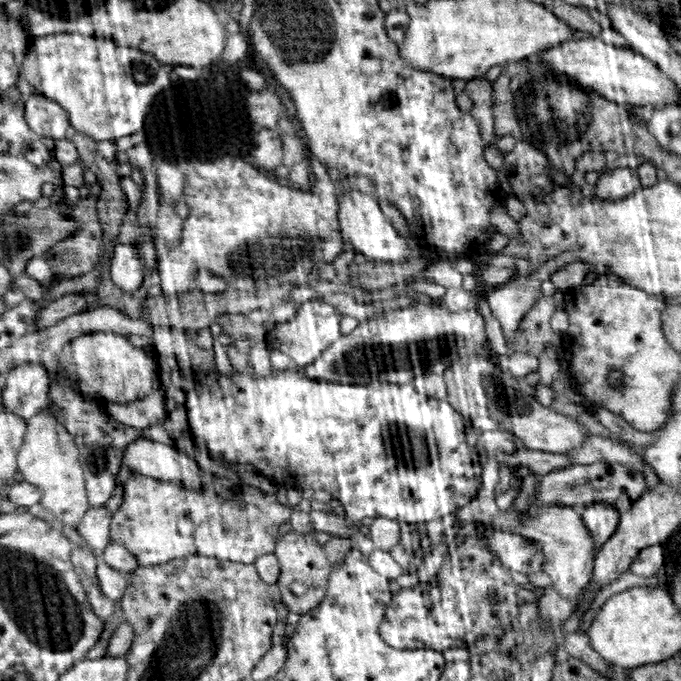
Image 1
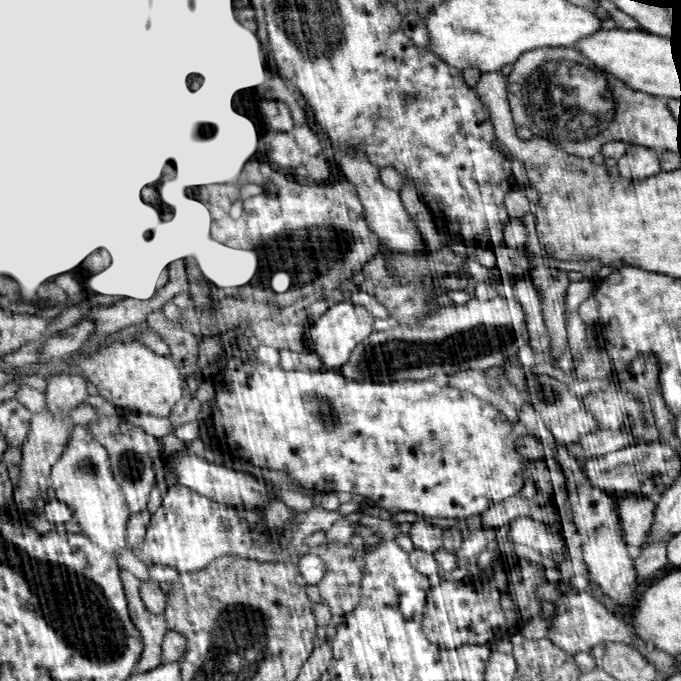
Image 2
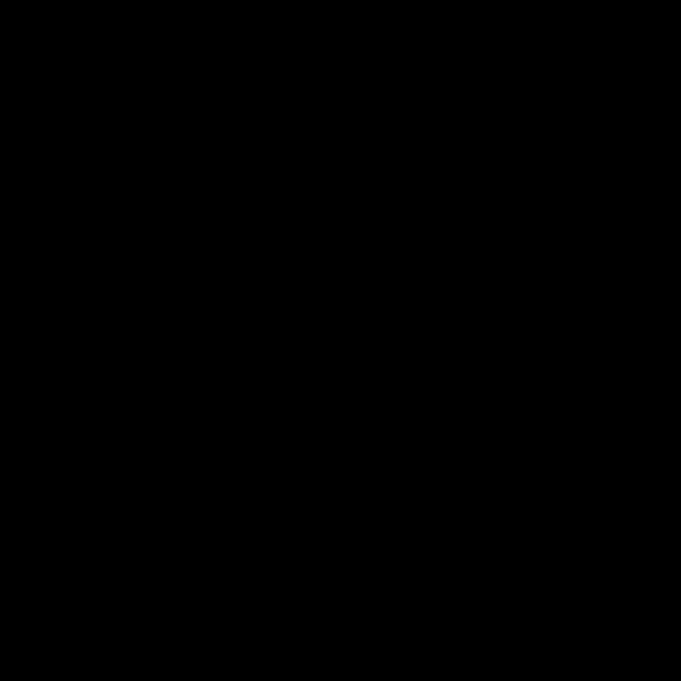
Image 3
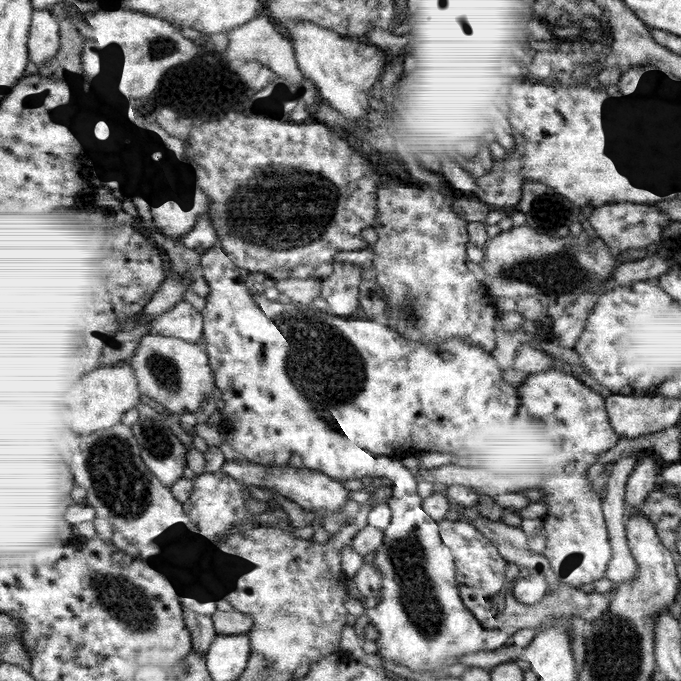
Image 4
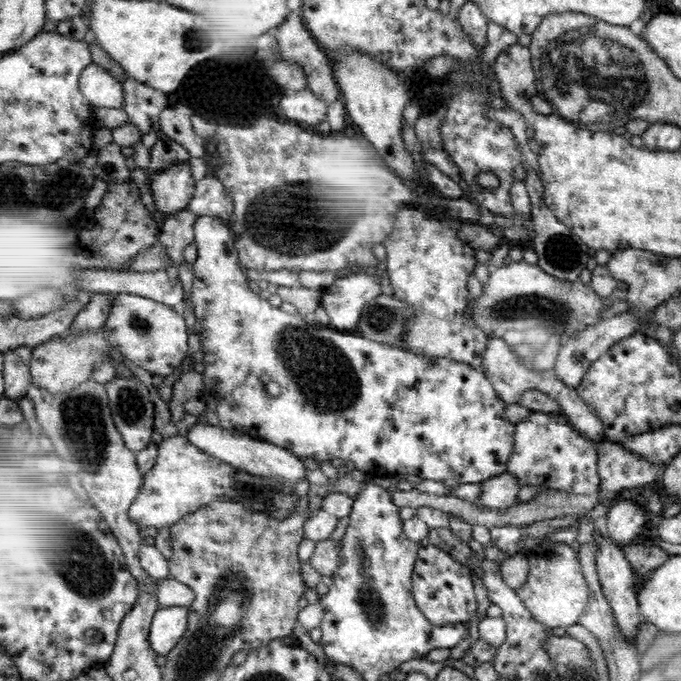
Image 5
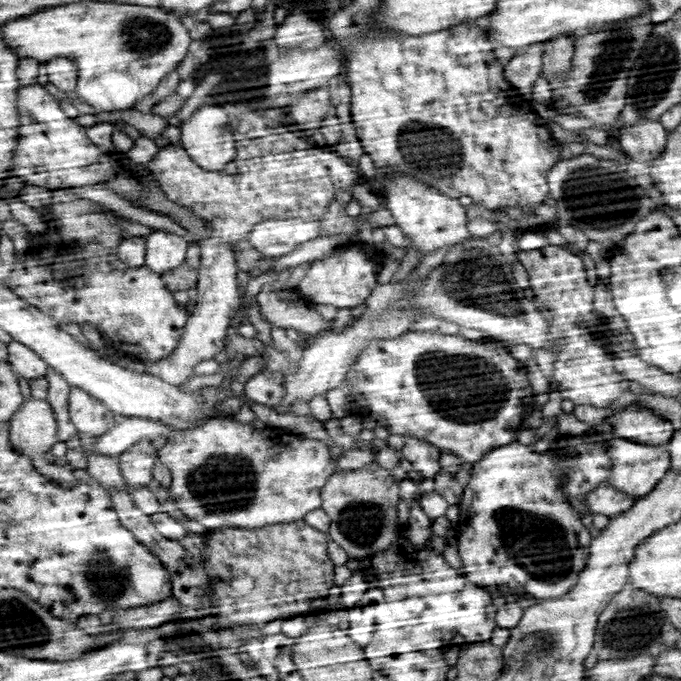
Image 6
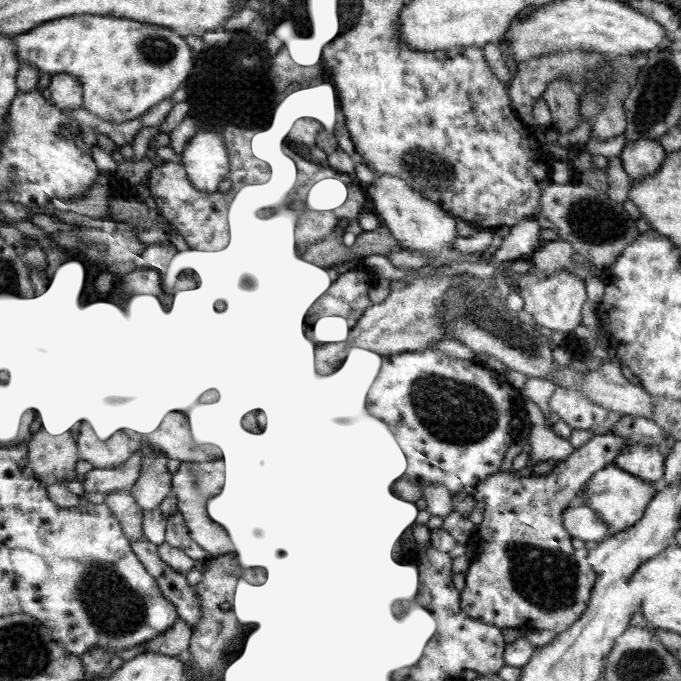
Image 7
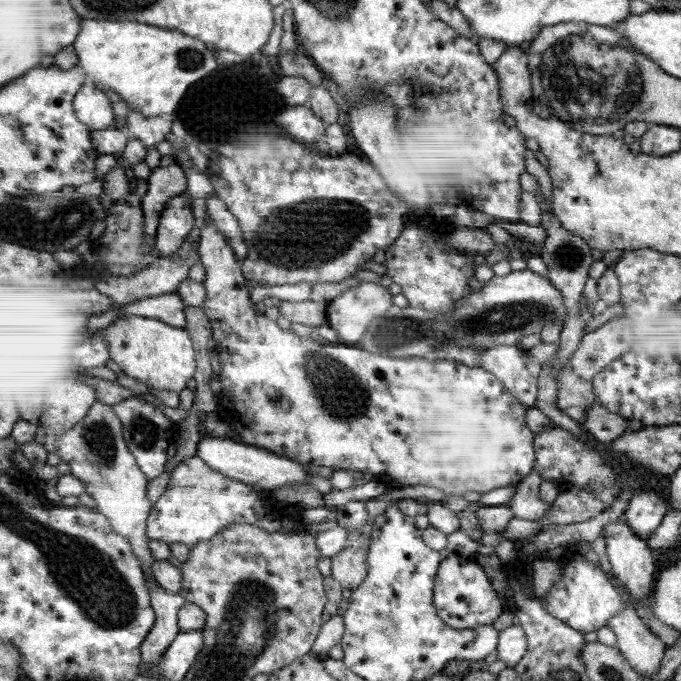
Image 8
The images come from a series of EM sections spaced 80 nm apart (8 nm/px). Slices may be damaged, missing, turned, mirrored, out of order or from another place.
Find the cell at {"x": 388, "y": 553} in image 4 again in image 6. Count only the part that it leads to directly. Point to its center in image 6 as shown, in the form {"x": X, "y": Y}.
{"x": 407, "y": 621}

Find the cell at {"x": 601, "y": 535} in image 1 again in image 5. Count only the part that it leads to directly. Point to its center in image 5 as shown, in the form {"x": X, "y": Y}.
{"x": 625, "y": 522}

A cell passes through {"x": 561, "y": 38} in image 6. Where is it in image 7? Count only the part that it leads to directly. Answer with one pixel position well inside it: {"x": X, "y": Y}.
{"x": 563, "y": 105}

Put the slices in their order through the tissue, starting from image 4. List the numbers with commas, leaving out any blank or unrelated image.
4, 5, 8, 2, 1, 7, 6

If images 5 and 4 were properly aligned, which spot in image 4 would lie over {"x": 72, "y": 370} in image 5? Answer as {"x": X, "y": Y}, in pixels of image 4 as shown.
{"x": 96, "y": 416}

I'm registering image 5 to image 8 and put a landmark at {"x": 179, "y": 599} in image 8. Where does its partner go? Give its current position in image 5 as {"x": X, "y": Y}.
{"x": 158, "y": 577}

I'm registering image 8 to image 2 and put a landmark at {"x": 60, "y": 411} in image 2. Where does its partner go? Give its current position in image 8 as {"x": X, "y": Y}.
{"x": 75, "y": 382}

